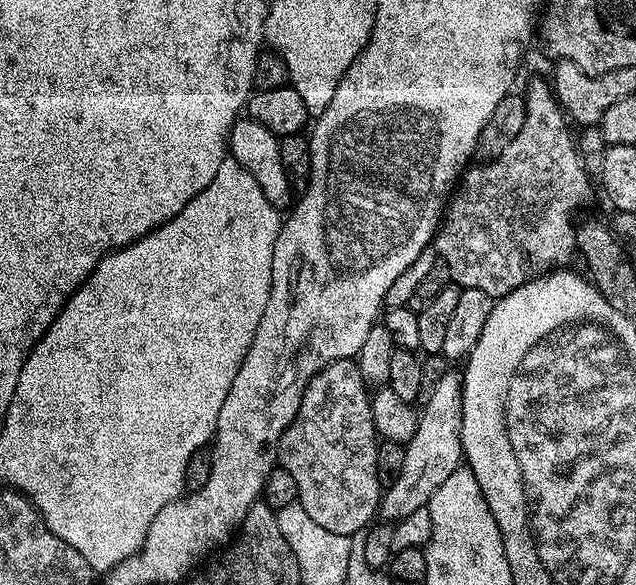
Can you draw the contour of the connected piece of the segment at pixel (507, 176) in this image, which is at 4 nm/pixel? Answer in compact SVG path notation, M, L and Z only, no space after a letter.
M546 78L535 79L528 85L527 91L523 95L525 105L525 123L520 133L513 138L513 143L509 145L499 156L492 158L487 163L483 163L480 167L471 165L464 170L453 194L450 196L449 202L445 208L445 214L441 220L441 226L433 240L433 246L437 252L438 258L446 265L451 274L452 280L460 288L468 287L469 289L482 289L484 293L489 293L492 297L502 297L510 293L513 289L517 289L521 285L525 285L530 279L537 275L544 274L556 269L563 269L568 266L567 263L571 258L576 258L576 224L571 224L571 214L586 201L591 195L592 180L587 174L587 170L581 165L579 160L579 151L576 140L571 135L568 120L563 114L558 100L555 98L554 90Z

